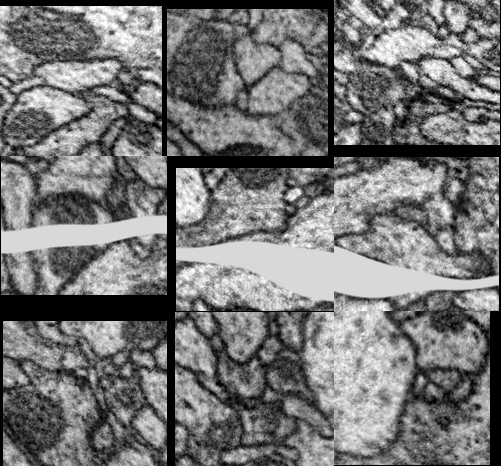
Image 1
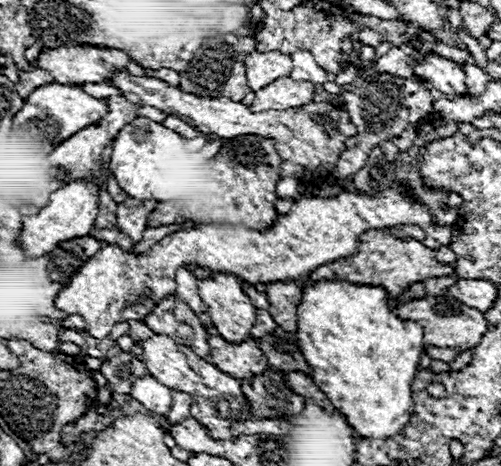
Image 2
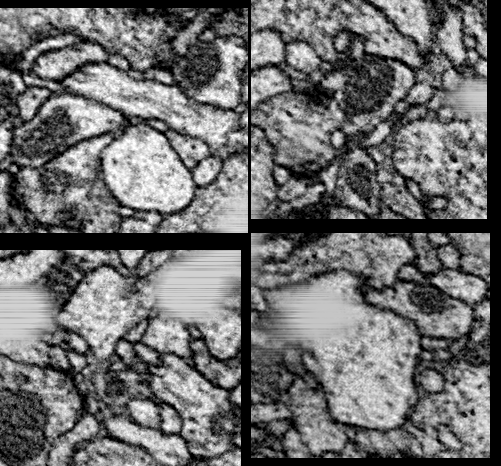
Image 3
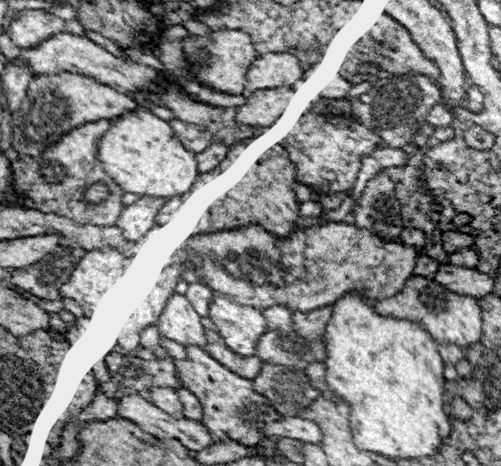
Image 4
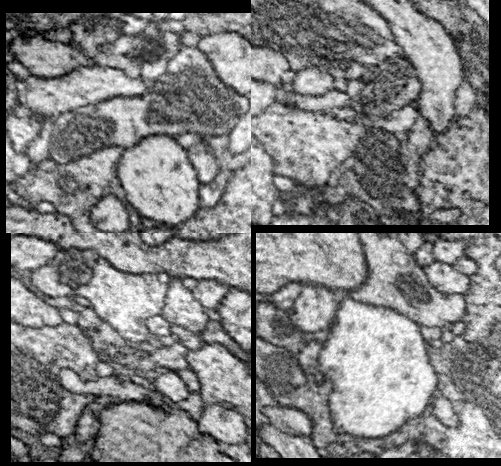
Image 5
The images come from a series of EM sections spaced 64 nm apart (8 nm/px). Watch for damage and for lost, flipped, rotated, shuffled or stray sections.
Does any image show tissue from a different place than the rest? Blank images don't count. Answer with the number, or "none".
none

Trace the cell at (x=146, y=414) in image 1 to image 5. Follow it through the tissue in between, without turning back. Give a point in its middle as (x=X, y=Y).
(x=170, y=384)

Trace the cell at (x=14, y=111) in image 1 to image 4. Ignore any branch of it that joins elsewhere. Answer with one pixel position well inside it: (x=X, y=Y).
(x=53, y=104)

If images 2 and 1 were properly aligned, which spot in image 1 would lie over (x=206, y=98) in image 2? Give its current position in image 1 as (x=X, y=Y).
(x=197, y=101)

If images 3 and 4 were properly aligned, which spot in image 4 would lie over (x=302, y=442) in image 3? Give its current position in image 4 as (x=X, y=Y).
(x=327, y=462)

